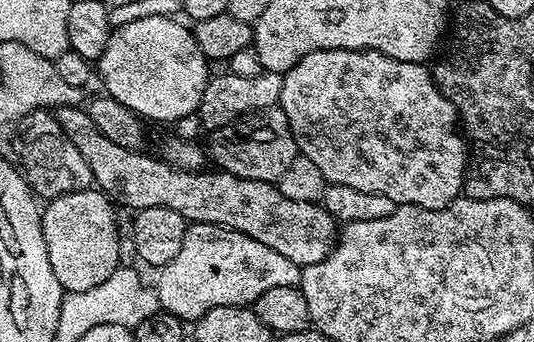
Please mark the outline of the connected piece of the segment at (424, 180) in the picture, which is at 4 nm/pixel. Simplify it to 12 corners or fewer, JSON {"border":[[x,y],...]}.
{"border":[[335,48],[278,107],[328,184],[444,208],[456,107],[424,64]]}

